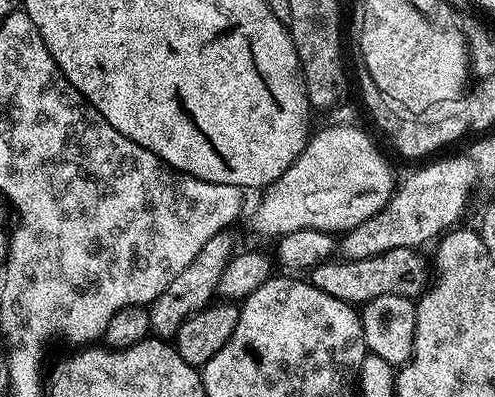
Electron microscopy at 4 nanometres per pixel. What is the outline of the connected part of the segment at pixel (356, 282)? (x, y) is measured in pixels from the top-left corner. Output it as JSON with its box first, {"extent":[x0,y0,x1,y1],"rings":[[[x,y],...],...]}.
{"extent":[310,249,430,307],"rings":[[[395,249],[357,261],[329,259],[313,267],[310,280],[314,287],[326,291],[326,295],[334,295],[336,299],[342,299],[353,307],[378,299],[378,295],[402,295],[416,299],[430,284],[428,265],[420,253],[423,252],[416,249]]]}

